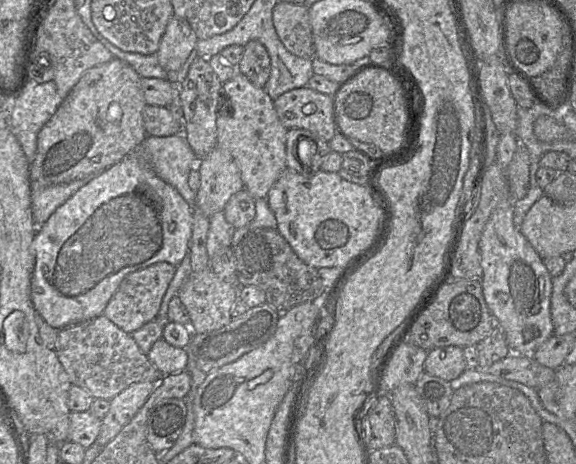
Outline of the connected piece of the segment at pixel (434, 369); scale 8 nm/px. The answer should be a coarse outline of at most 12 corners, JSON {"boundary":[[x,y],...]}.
{"boundary":[[463,348],[428,351],[424,371],[451,382],[467,368]]}

